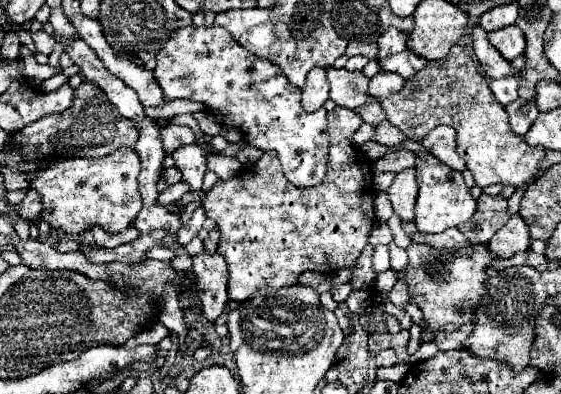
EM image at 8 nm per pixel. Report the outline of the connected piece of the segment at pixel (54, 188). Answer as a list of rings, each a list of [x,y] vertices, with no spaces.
[[[119,149],[111,157],[103,159],[57,159],[45,165],[47,169],[37,173],[35,181],[31,181],[31,187],[39,193],[43,203],[43,211],[39,215],[41,221],[49,223],[53,229],[63,229],[67,235],[79,235],[95,225],[107,233],[119,233],[133,225],[141,209],[137,189],[141,165],[135,149]]]

